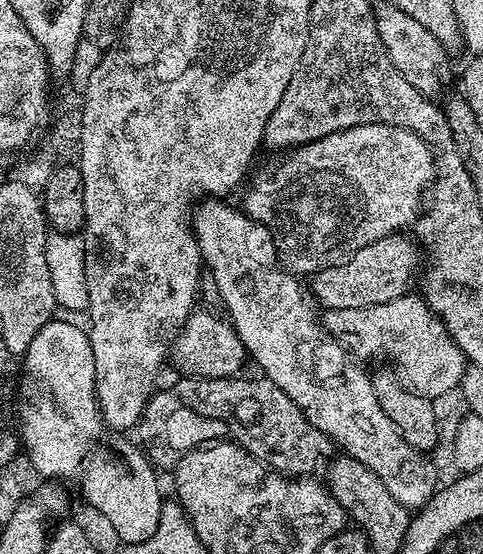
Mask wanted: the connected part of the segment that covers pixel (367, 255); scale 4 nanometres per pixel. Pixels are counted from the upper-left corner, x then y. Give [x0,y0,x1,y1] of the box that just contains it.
[309,234,421,310]

